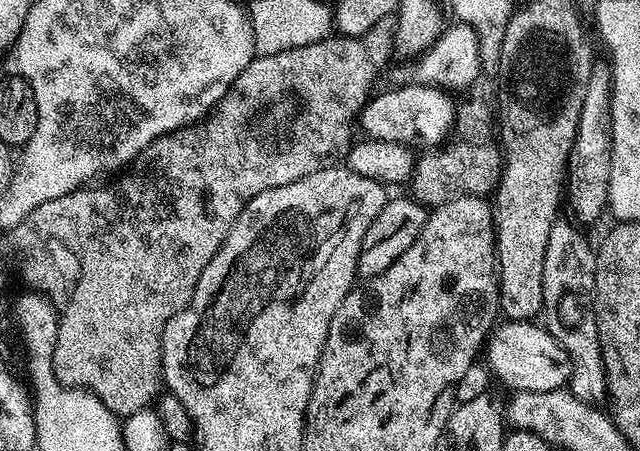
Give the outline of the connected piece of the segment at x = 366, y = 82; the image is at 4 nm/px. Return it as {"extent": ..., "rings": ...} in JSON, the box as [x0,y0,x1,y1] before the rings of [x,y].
{"extent":[17,16,396,418],"rings":[[[390,16],[381,18],[381,22],[377,22],[377,26],[373,26],[373,30],[369,30],[365,34],[360,36],[341,36],[338,34],[328,35],[325,40],[318,40],[313,42],[309,46],[297,46],[293,50],[281,50],[277,54],[265,54],[264,56],[256,55],[255,59],[249,62],[249,66],[245,66],[245,70],[241,70],[241,74],[236,80],[231,83],[230,92],[226,92],[222,100],[219,101],[217,107],[200,123],[198,126],[188,126],[185,128],[179,128],[176,132],[169,132],[166,136],[157,138],[149,146],[145,146],[145,150],[141,150],[139,155],[135,157],[133,163],[130,165],[129,170],[131,172],[124,171],[124,176],[116,175],[108,188],[95,188],[96,186],[84,186],[78,188],[76,192],[70,192],[65,194],[67,200],[61,198],[53,198],[55,204],[48,204],[47,202],[41,202],[36,210],[30,212],[27,215],[26,221],[30,222],[31,228],[27,227],[25,223],[19,225],[17,229],[17,235],[23,239],[23,248],[27,251],[27,264],[32,268],[32,272],[28,274],[27,280],[31,283],[30,287],[35,290],[46,292],[52,304],[56,306],[59,314],[59,329],[57,330],[57,342],[55,343],[55,349],[53,350],[53,358],[51,359],[51,365],[55,371],[55,376],[58,380],[67,388],[83,388],[87,392],[91,392],[97,398],[101,398],[101,402],[105,402],[105,406],[110,412],[115,413],[120,418],[126,418],[129,414],[133,414],[137,410],[142,408],[150,408],[156,403],[157,397],[160,395],[161,389],[164,387],[163,382],[163,331],[165,326],[169,322],[169,318],[179,316],[181,310],[187,308],[188,302],[193,298],[195,293],[195,287],[197,282],[201,278],[201,274],[205,270],[205,266],[209,266],[209,262],[213,258],[213,254],[217,254],[217,250],[225,242],[225,238],[229,234],[229,230],[233,226],[233,222],[237,222],[237,218],[241,214],[241,210],[249,203],[253,198],[257,198],[257,194],[261,194],[265,190],[273,190],[277,186],[289,186],[289,182],[297,182],[301,178],[305,178],[309,174],[314,172],[320,172],[322,168],[328,166],[335,166],[340,163],[347,156],[348,152],[353,145],[353,137],[351,138],[351,124],[353,128],[353,121],[356,119],[357,113],[367,105],[369,97],[372,95],[373,89],[371,89],[371,83],[374,82],[378,76],[379,71],[386,66],[391,60],[391,50],[393,52],[393,41],[395,40],[395,27],[396,21]]]}

